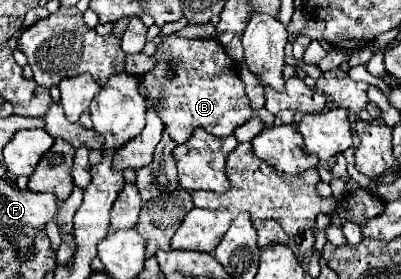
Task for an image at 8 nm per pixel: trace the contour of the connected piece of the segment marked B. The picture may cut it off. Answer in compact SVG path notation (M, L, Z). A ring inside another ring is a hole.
M168 36L168 38L164 38L164 42L160 44L160 48L154 56L158 60L158 66L154 72L148 72L146 76L142 76L140 90L148 98L148 102L146 102L148 108L156 108L160 104L160 108L156 108L156 112L162 118L162 122L166 124L166 132L170 134L170 138L176 144L184 144L196 128L204 128L206 132L210 132L218 138L230 136L234 132L234 128L238 128L240 124L244 124L246 120L252 118L250 100L246 96L244 82L238 76L236 62L226 54L224 46L216 38L190 40L190 38L182 38L182 36ZM168 58L174 58L174 62L178 66L174 76L168 76Z

